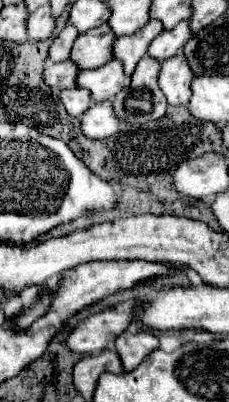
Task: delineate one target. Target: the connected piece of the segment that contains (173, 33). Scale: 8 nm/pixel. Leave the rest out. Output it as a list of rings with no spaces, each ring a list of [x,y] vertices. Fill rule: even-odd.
[[[181,21],[181,23],[179,23],[177,27],[173,27],[171,31],[159,33],[159,35],[151,41],[151,45],[149,45],[149,49],[147,49],[147,55],[153,57],[153,59],[157,59],[157,61],[165,61],[165,59],[169,59],[169,57],[175,57],[175,55],[183,49],[183,45],[185,45],[187,39],[191,39],[189,23],[187,23],[187,21]]]

